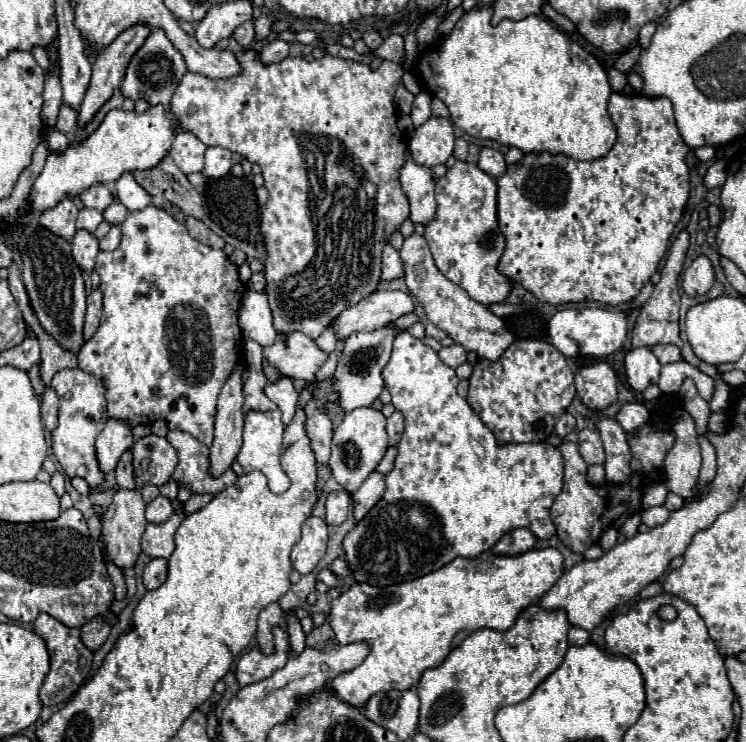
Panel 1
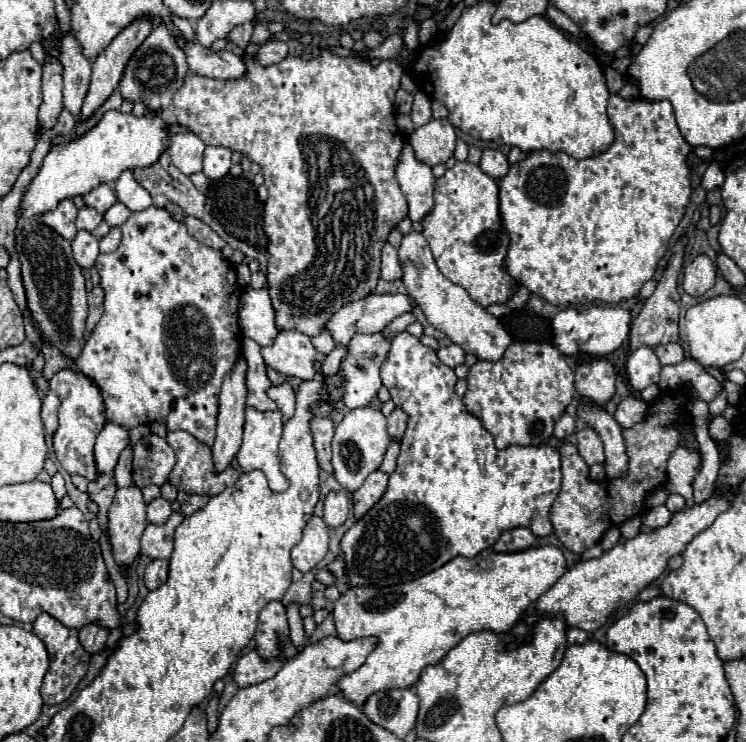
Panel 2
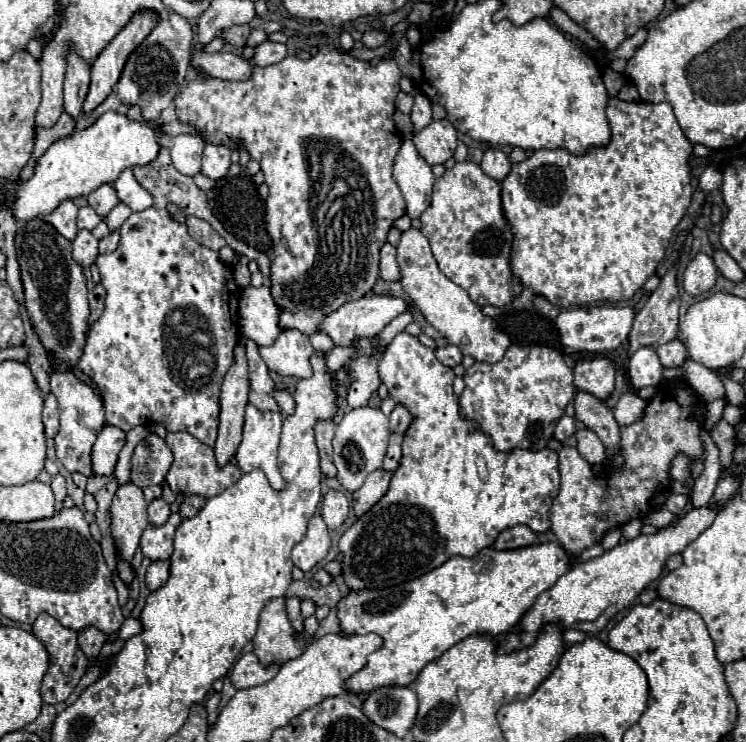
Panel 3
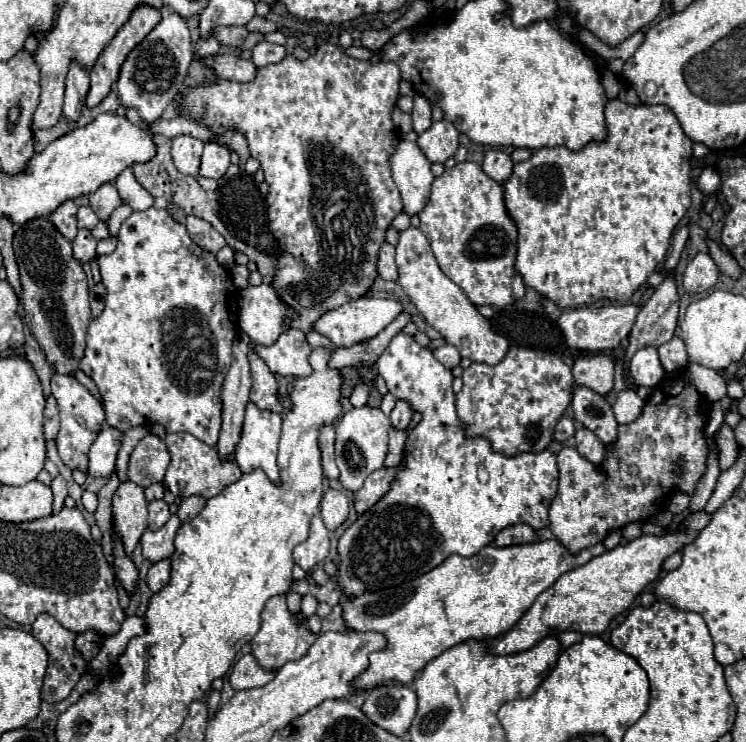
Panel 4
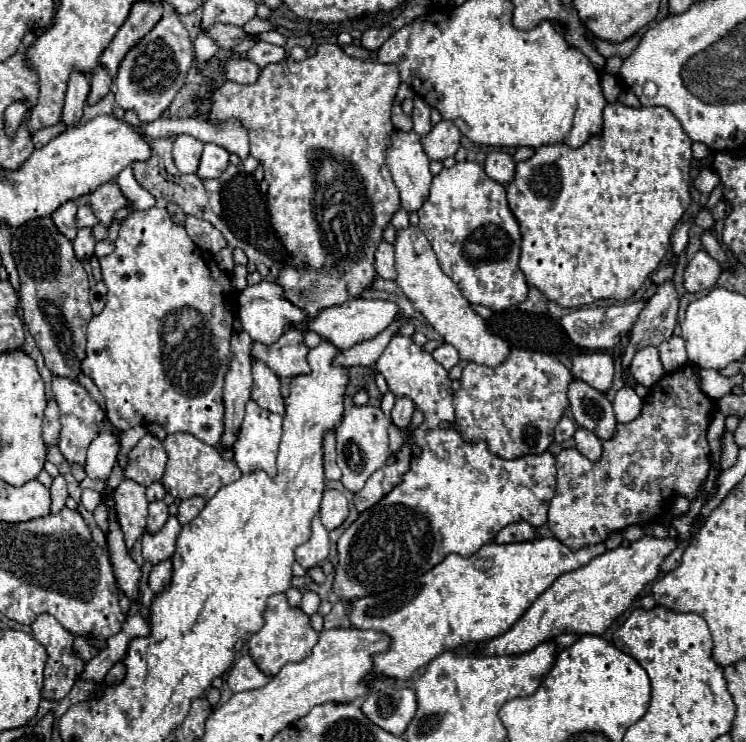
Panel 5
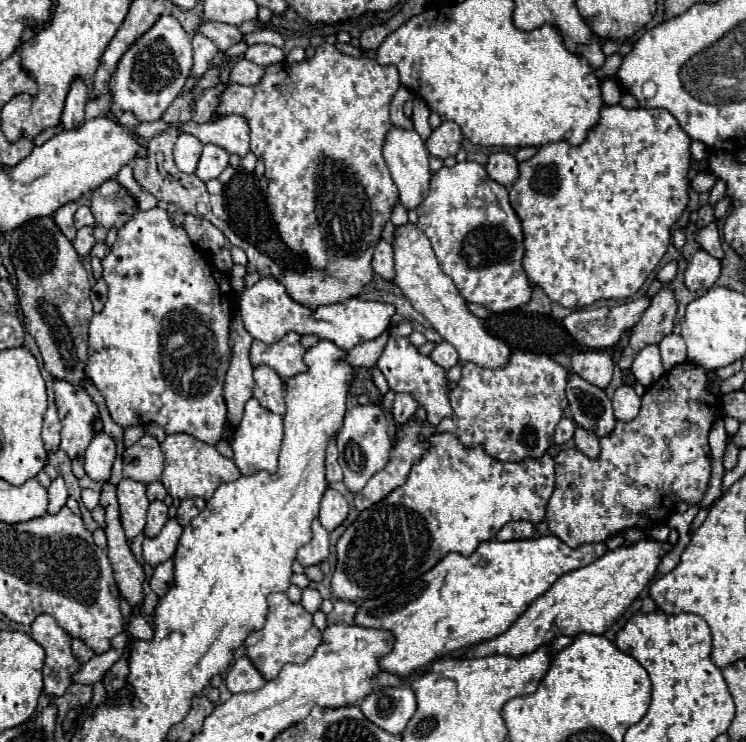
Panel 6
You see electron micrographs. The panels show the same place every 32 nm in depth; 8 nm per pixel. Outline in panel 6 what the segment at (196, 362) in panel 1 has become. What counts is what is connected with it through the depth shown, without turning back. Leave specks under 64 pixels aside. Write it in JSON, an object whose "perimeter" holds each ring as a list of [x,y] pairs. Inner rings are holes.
{"perimeter":[[[152,208],[146,212],[136,210],[132,220],[128,220],[118,230],[118,238],[112,246],[112,252],[106,258],[102,258],[102,268],[104,268],[102,278],[108,284],[108,302],[106,302],[104,310],[100,314],[94,314],[90,320],[90,326],[88,326],[88,354],[90,356],[86,360],[84,372],[96,384],[96,388],[102,392],[102,396],[106,398],[106,406],[110,410],[112,420],[122,428],[156,422],[166,430],[166,434],[186,432],[206,444],[212,444],[212,446],[218,444],[226,432],[226,402],[222,396],[222,386],[224,386],[224,376],[228,372],[228,362],[230,362],[228,338],[230,338],[230,322],[232,322],[232,314],[234,314],[234,300],[232,300],[234,292],[232,292],[228,276],[218,272],[218,268],[212,264],[212,260],[192,244],[192,240],[188,238],[188,234],[184,232],[182,226],[174,226],[170,222],[168,212],[162,208]]]}

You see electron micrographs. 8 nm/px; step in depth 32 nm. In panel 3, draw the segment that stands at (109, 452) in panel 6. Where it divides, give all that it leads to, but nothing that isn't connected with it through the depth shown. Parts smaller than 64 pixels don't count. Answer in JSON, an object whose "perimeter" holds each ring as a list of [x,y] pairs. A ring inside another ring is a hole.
{"perimeter":[[[106,424],[102,428],[102,432],[96,438],[96,444],[92,448],[92,468],[96,476],[110,476],[114,472],[116,460],[118,460],[118,452],[122,450],[122,446],[126,444],[126,432]]]}

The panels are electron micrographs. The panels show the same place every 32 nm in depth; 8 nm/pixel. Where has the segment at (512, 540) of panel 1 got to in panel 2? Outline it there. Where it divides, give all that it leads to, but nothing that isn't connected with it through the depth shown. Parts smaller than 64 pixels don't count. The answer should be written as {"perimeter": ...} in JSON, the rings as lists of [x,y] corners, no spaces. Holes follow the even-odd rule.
{"perimeter":[[[514,528],[504,532],[498,542],[492,546],[494,552],[522,552],[532,548],[536,542],[536,536],[528,528]]]}

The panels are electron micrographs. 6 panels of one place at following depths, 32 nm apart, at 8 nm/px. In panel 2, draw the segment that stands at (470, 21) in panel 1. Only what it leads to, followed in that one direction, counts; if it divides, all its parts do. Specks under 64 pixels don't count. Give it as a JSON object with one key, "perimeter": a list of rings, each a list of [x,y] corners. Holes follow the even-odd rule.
{"perimeter":[[[496,4],[466,8],[450,32],[438,36],[418,52],[412,74],[420,90],[448,108],[448,120],[454,128],[474,138],[516,146],[522,152],[566,152],[576,160],[606,152],[616,134],[606,114],[610,90],[594,56],[568,40],[562,30],[554,28],[544,16],[532,16],[520,24],[502,20],[494,26],[490,22],[494,10]]]}

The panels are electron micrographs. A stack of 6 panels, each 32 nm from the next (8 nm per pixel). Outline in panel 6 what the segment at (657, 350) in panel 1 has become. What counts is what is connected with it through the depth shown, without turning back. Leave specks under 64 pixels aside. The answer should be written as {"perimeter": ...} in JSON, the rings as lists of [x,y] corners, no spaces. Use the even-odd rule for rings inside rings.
{"perimeter":[[[676,334],[666,336],[658,346],[660,346],[660,356],[662,356],[662,364],[664,364],[666,372],[670,372],[674,366],[680,366],[688,360],[684,340]]]}

